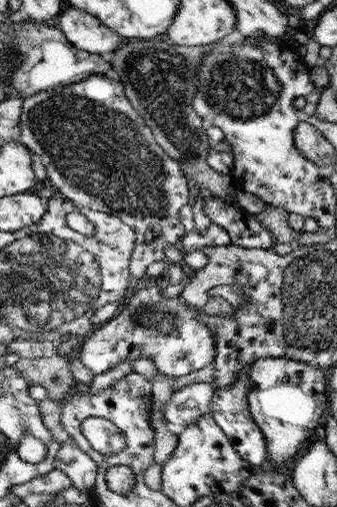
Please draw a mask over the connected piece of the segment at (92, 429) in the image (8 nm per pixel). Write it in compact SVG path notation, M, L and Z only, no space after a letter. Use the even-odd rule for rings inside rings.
M91 417L83 423L83 430L93 446L107 455L121 453L125 448L123 429L109 419Z

